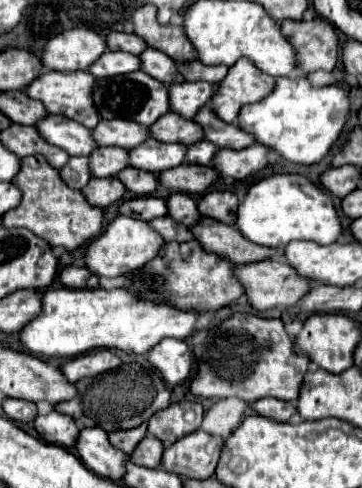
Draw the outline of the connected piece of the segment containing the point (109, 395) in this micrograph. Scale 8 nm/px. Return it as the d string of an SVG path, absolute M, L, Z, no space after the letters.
M128 354L120 368L106 372L96 378L80 380L78 396L68 402L60 402L56 406L58 412L70 414L82 426L100 426L106 432L114 430L130 430L146 422L154 412L166 408L170 404L170 392L164 386L164 380L156 370L142 370L152 368L144 356Z

